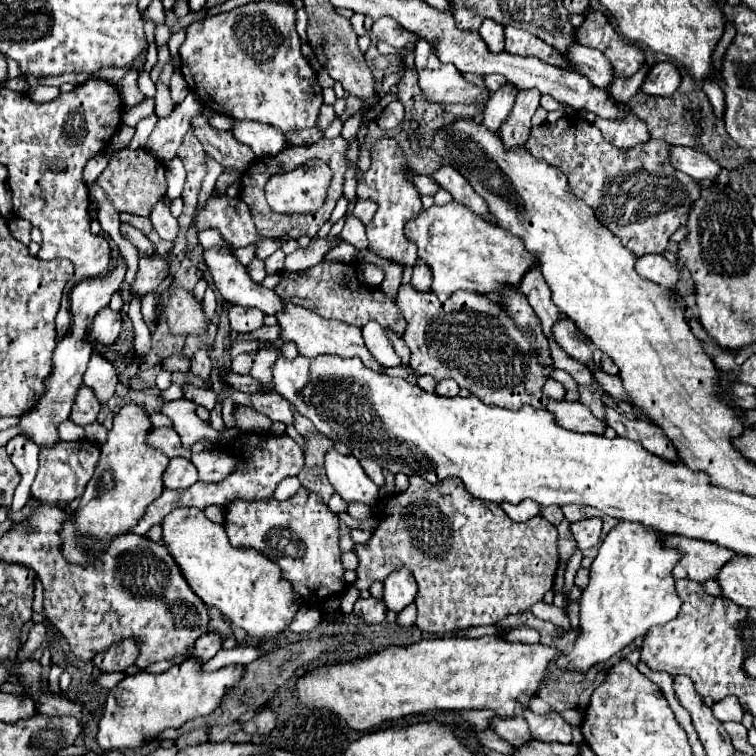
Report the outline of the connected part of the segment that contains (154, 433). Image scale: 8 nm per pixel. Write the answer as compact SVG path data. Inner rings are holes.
M153 427L147 433L147 445L171 457L191 457L191 451L181 445L181 437L173 427Z

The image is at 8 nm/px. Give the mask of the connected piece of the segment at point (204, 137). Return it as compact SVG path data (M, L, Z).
M199 113L191 125L195 127L195 135L203 143L205 151L223 167L223 169L235 169L239 173L247 171L253 161L257 159L253 149L249 145L243 145L233 139L231 133L227 131L217 131L213 129L207 119Z

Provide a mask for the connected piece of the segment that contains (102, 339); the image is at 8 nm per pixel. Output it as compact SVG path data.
M105 307L93 319L89 341L109 347L119 337L119 331L121 331L121 313Z

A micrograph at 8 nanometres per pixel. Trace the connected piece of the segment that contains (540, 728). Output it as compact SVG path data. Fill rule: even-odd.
M523 703L515 707L515 715L521 715L529 729L531 735L539 741L559 741L559 743L571 743L571 725L561 719L559 713L545 713L537 715L529 707L525 709Z

